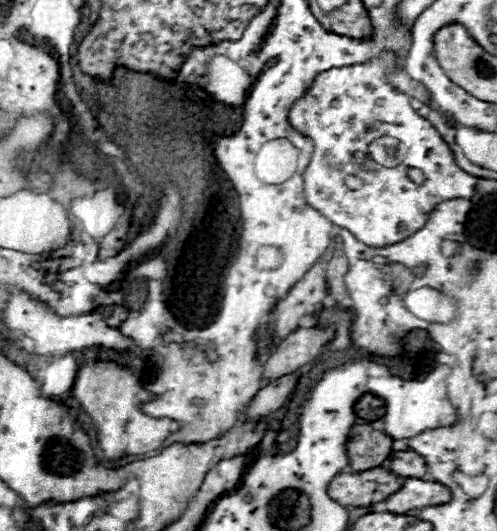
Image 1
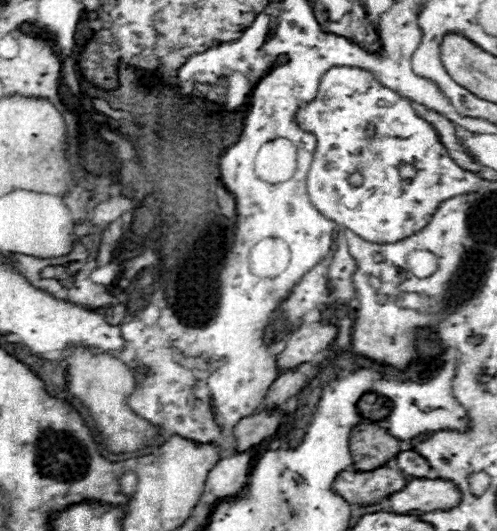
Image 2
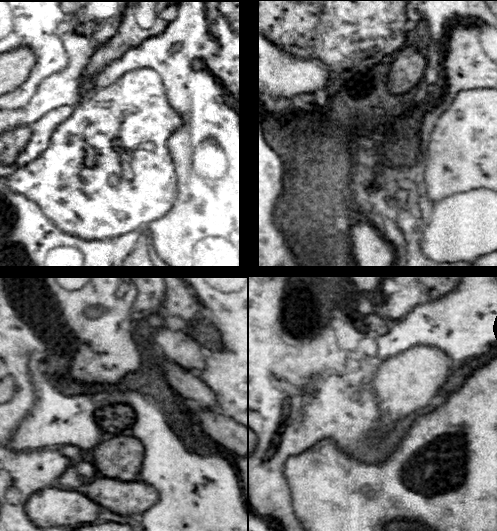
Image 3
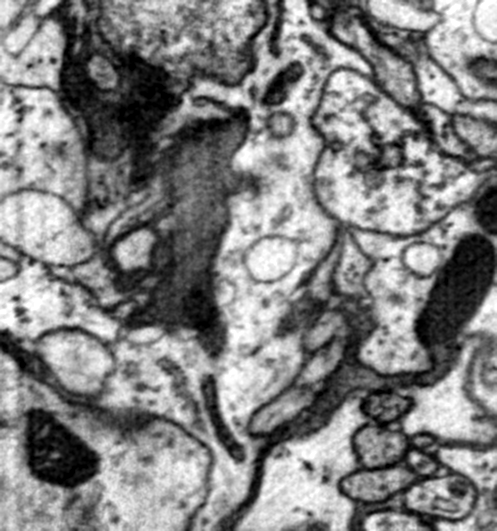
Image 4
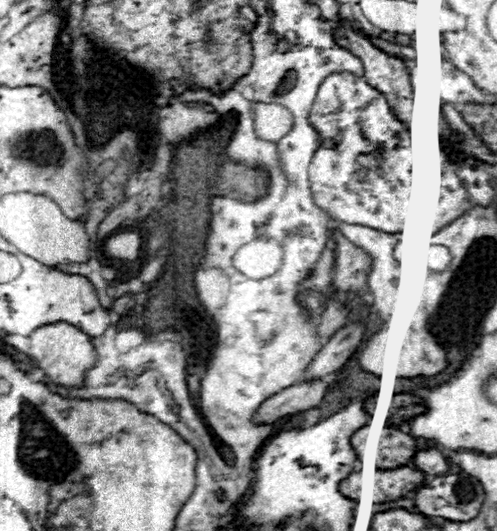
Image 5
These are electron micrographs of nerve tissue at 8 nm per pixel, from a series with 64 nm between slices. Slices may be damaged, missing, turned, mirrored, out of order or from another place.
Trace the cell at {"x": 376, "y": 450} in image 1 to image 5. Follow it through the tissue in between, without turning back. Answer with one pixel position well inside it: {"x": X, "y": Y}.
{"x": 388, "y": 448}

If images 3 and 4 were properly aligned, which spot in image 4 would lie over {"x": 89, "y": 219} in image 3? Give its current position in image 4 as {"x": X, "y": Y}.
{"x": 397, "y": 218}

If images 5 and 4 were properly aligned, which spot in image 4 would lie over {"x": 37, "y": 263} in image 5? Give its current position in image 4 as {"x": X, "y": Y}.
{"x": 43, "y": 264}

